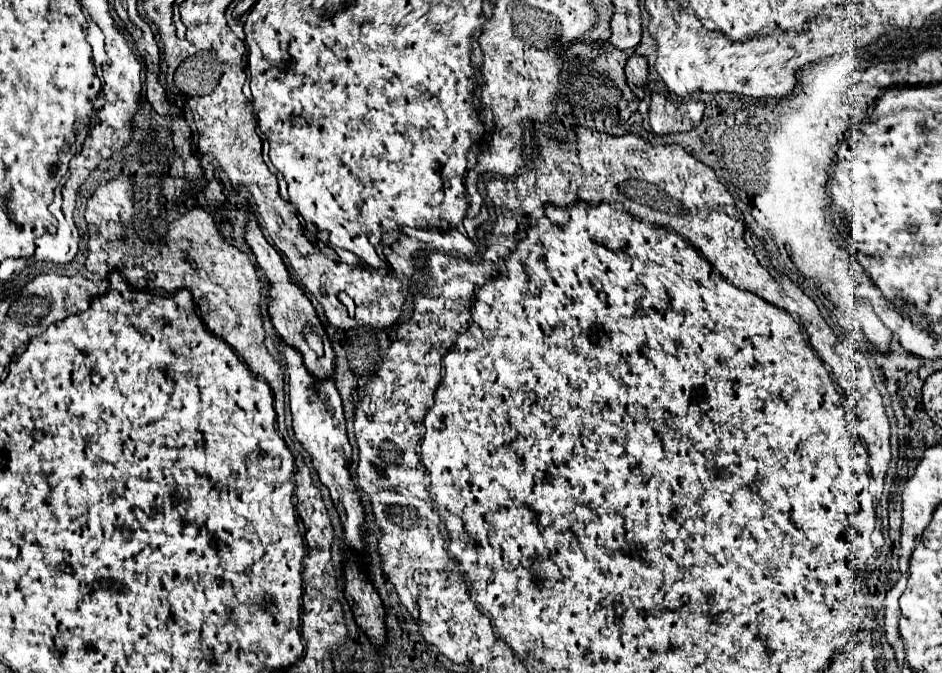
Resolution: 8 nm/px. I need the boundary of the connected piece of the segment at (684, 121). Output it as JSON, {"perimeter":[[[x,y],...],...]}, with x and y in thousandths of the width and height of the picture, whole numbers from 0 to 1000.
{"perimeter":[[[701,138],[692,141],[690,186],[696,201],[724,198],[743,186],[747,171],[745,150],[713,150]]]}

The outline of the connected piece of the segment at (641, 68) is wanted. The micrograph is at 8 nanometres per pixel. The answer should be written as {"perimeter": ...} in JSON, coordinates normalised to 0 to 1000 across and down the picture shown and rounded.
{"perimeter":[[[671,82],[665,94],[665,117],[667,117],[667,129],[671,132],[671,138],[677,147],[684,147],[684,126],[688,120],[688,91],[686,85],[679,82]]]}

